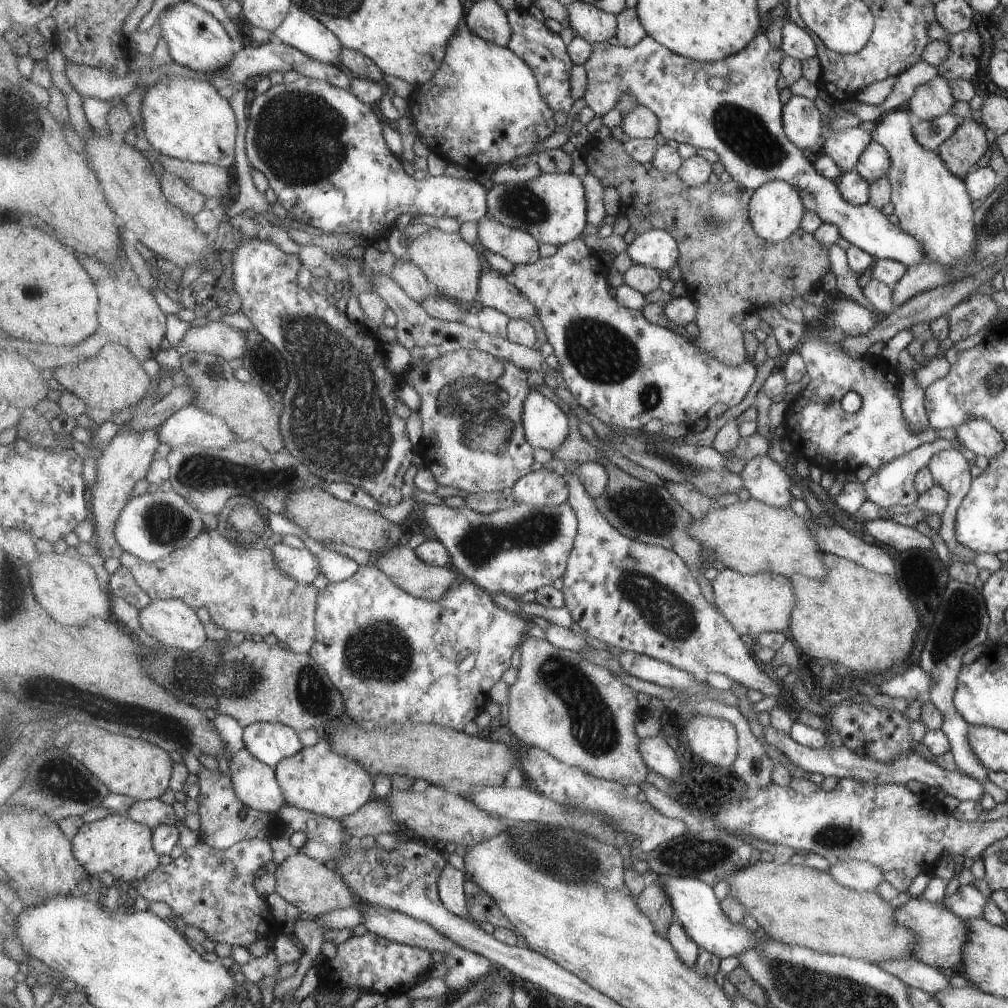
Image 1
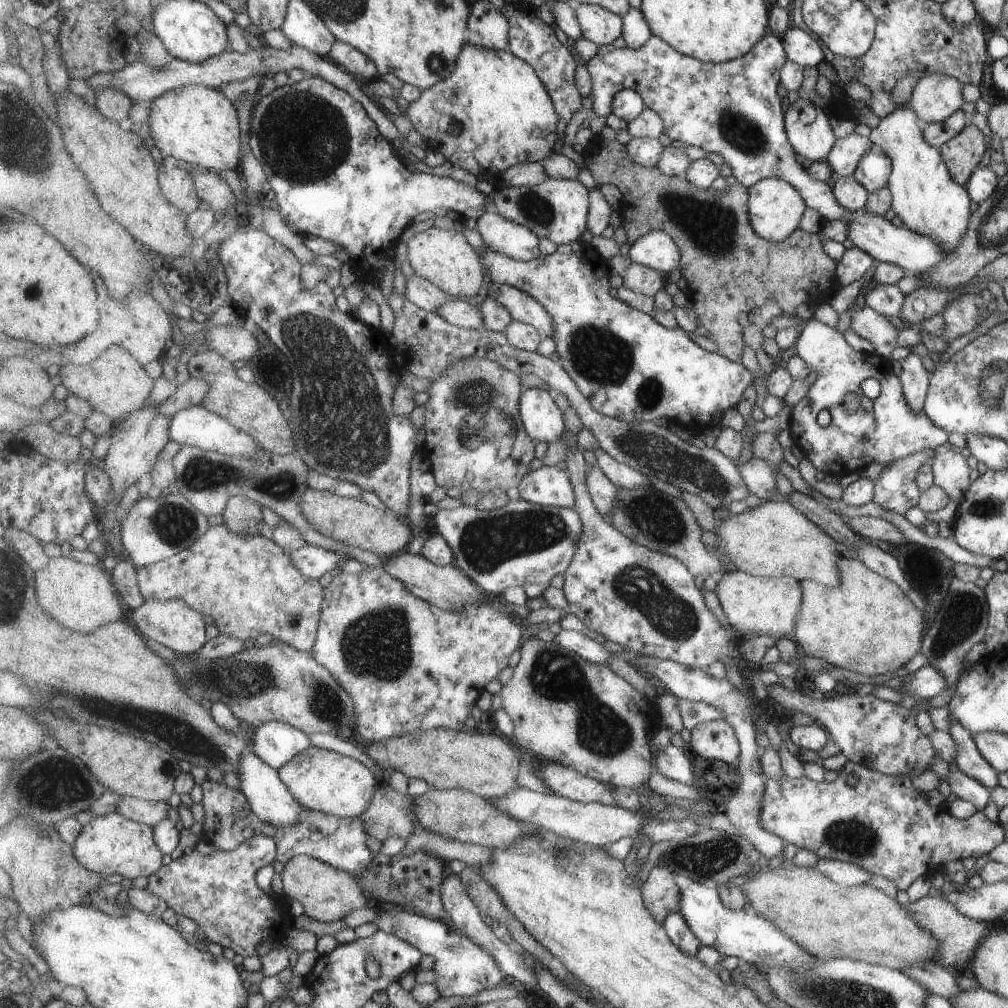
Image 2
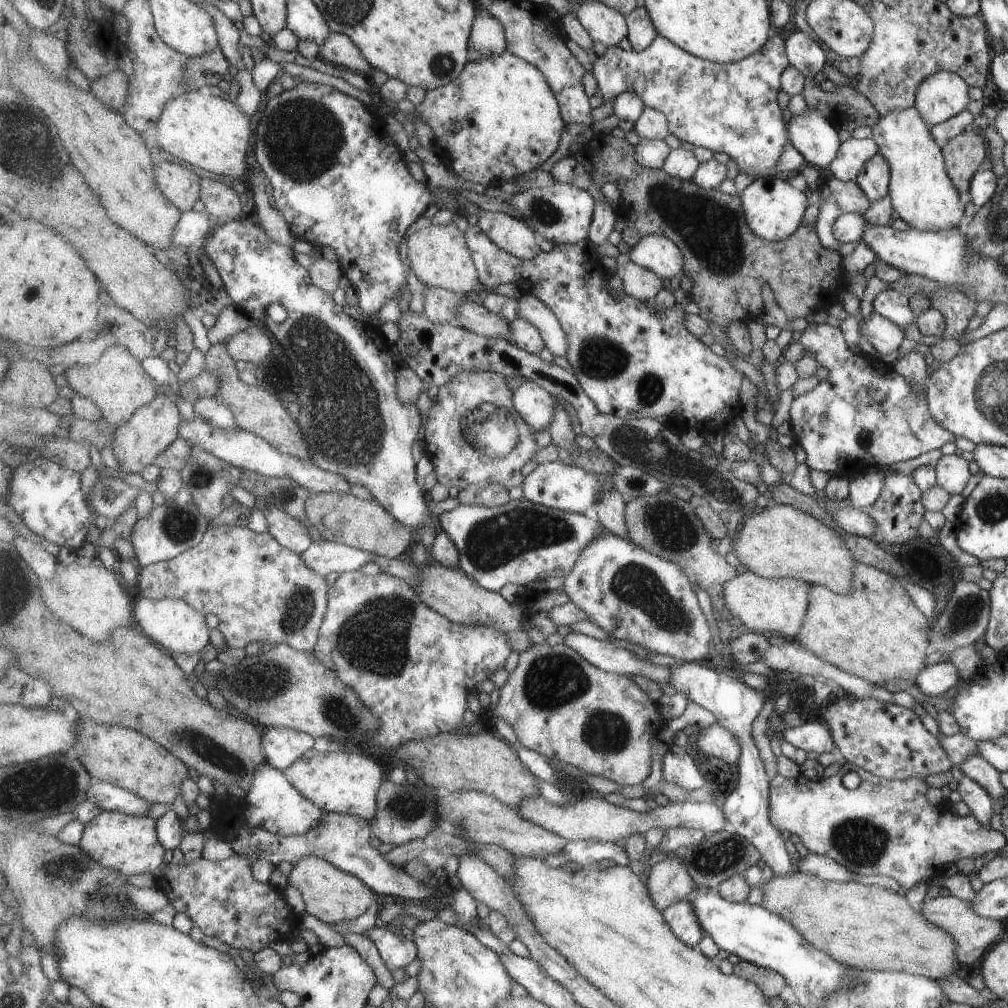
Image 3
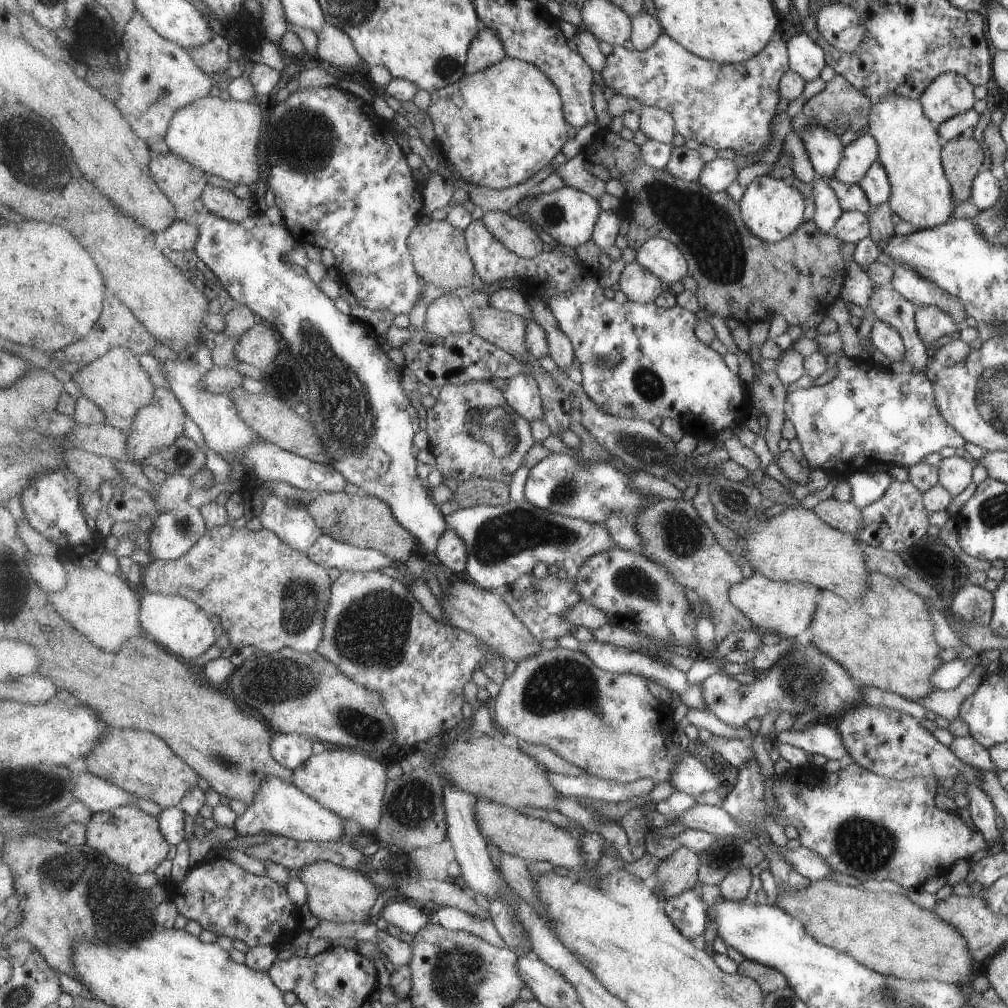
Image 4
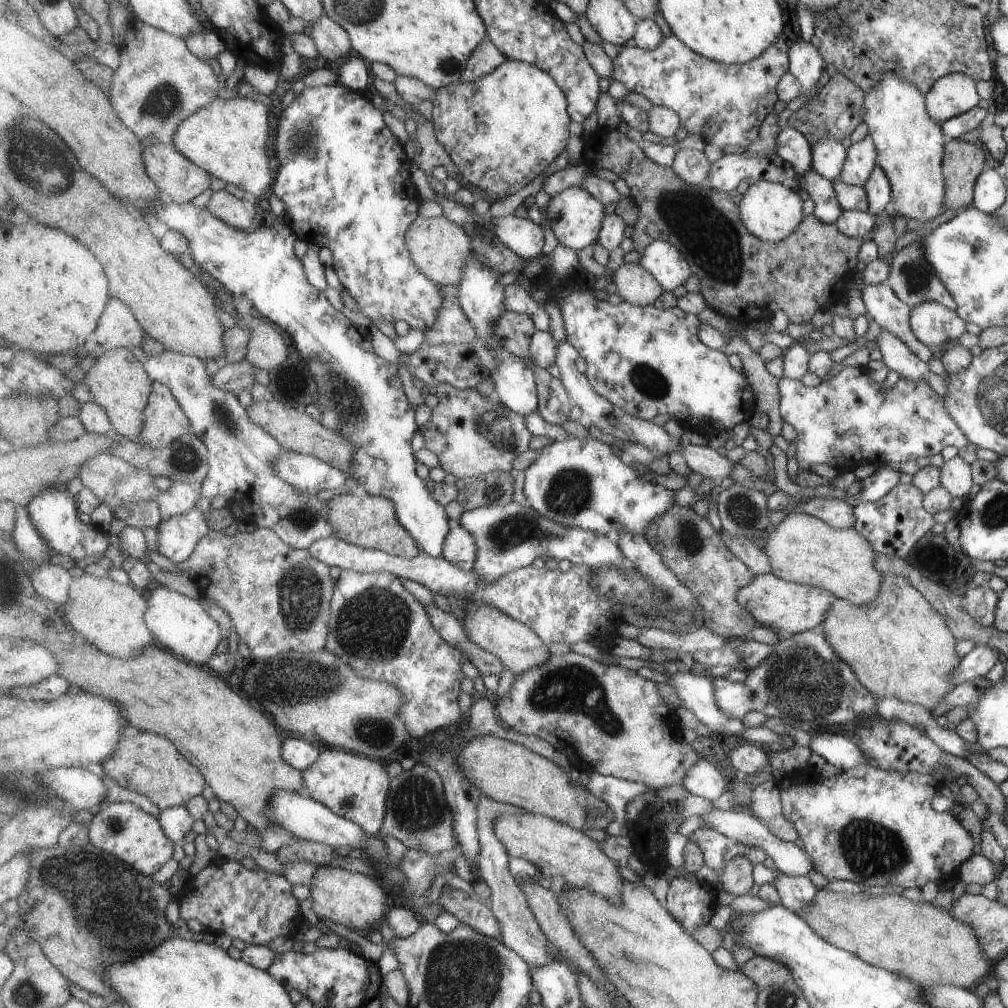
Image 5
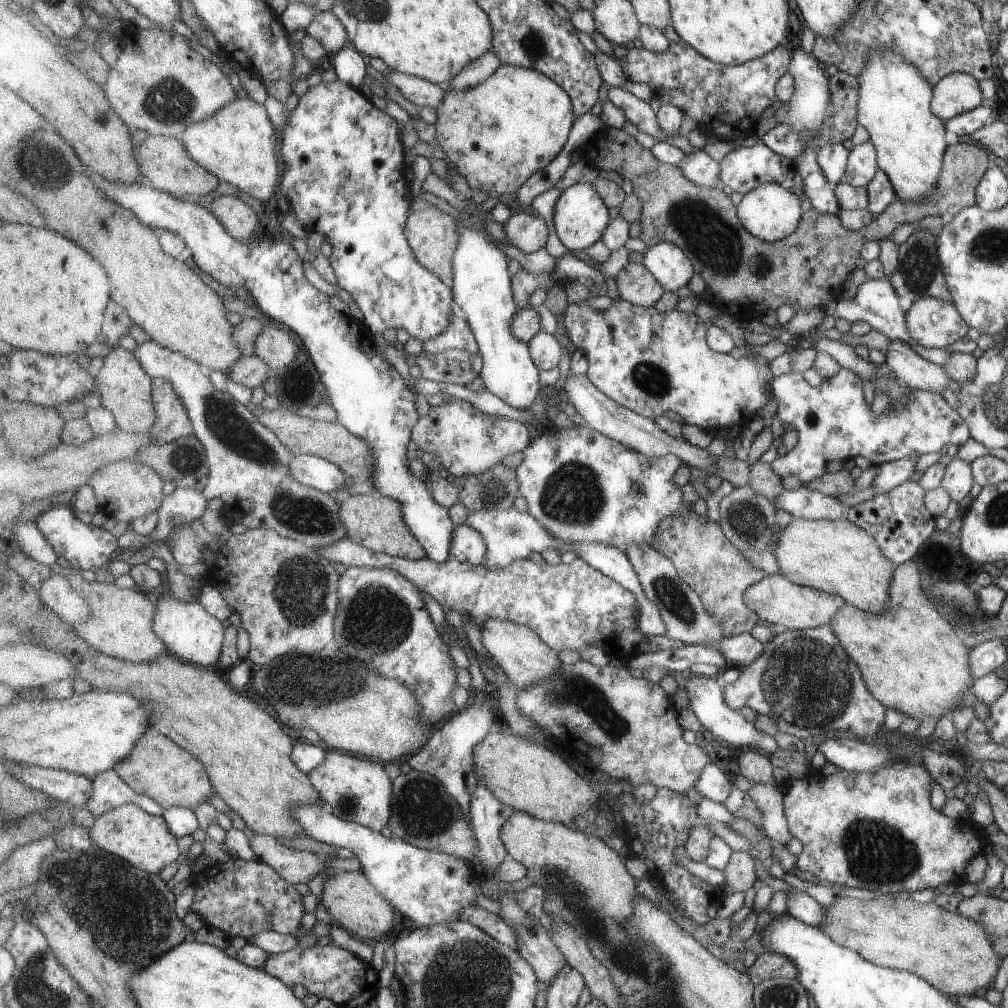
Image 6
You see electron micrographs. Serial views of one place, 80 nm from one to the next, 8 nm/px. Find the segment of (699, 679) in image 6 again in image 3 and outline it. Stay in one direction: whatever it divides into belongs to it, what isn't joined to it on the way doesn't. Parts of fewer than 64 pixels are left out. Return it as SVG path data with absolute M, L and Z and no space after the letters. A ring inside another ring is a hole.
M571 631L564 637L563 644L574 648L591 664L609 672L627 676L645 675L658 683L670 683L672 679L672 672L669 667L653 666L653 664L646 662L645 658L644 660L639 660L628 649L617 647L611 642L605 642Z

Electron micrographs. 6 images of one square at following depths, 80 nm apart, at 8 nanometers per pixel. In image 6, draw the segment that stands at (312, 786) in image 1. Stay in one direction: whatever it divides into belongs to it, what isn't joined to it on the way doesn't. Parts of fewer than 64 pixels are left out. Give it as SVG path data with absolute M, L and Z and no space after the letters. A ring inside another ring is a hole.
M329 749L320 765L310 773L310 780L323 804L343 820L355 821L374 831L383 830L392 818L393 785L387 770L379 762L363 760L347 752Z

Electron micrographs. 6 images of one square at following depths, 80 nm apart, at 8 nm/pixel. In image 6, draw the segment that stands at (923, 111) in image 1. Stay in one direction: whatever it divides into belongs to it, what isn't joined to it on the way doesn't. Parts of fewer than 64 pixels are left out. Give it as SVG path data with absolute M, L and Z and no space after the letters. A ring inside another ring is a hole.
M949 73L931 87L931 112L942 121L971 111L983 100L978 80L967 73Z

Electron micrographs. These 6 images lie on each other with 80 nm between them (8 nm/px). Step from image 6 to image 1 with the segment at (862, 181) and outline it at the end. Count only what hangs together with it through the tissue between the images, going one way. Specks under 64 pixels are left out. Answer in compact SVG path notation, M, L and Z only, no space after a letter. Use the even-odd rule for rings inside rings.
M846 127L829 131L821 152L829 155L840 168L840 172L853 170L861 152L872 141L869 132L859 127Z

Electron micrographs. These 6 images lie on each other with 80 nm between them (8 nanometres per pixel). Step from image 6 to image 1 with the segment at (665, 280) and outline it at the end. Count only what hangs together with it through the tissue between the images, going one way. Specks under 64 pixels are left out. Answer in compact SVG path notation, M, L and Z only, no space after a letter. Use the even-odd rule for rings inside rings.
M649 229L636 236L627 253L634 263L668 271L680 259L680 244L668 230Z

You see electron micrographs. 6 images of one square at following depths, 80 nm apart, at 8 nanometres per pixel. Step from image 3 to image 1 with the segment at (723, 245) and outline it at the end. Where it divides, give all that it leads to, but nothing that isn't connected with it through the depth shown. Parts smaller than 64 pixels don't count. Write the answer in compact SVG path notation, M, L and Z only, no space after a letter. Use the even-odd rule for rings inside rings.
M614 137L593 139L579 150L587 164L587 170L594 174L606 188L614 187L623 202L624 212L629 219L630 227L637 236L649 229L668 230L680 244L680 264L687 294L696 300L698 315L695 320L700 336L697 346L713 358L731 367L740 367L747 362L747 350L743 342L743 328L736 326L731 320L735 314L761 310L765 305L772 304L781 308L791 302L793 297L802 296L811 290L817 280L829 270L828 248L816 240L811 233L797 228L793 234L778 243L761 238L750 219L750 200L754 190L745 188L735 179L726 183L705 183L701 186L689 186L677 173L661 172L652 162L637 162L625 146L625 143Z

